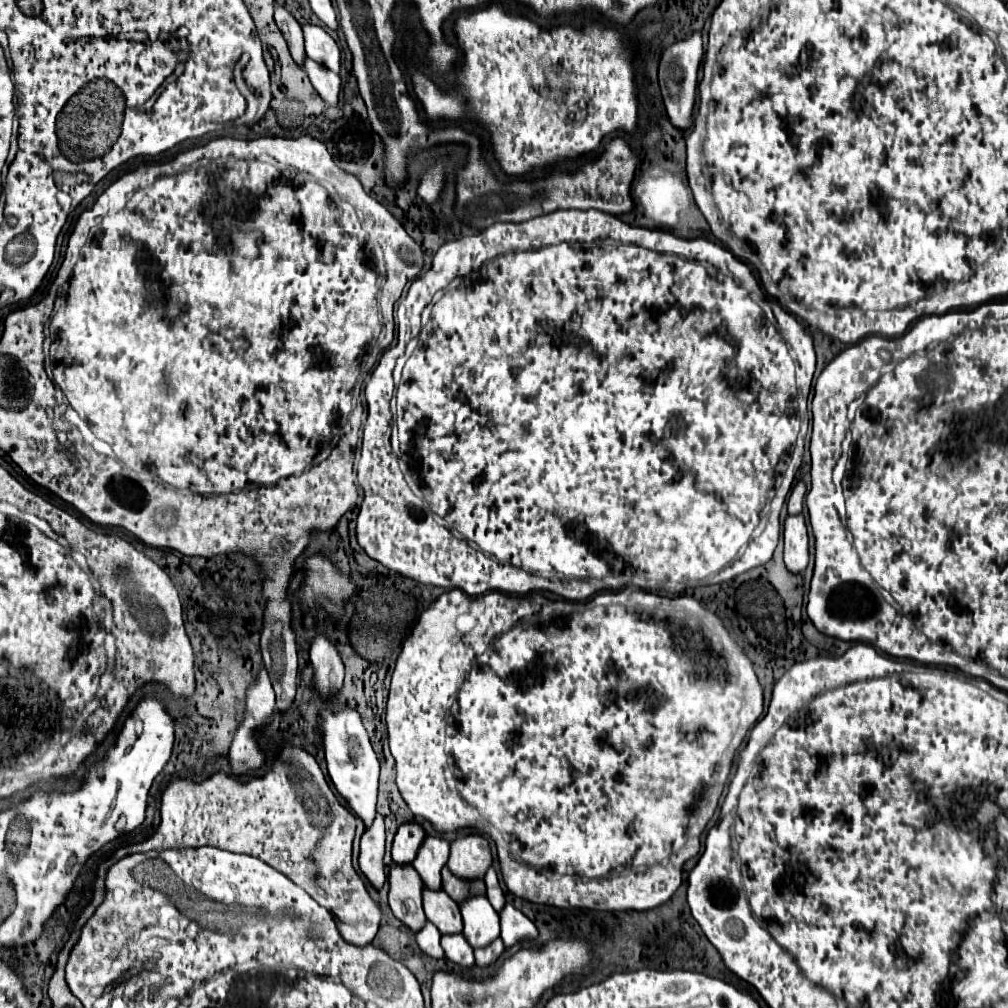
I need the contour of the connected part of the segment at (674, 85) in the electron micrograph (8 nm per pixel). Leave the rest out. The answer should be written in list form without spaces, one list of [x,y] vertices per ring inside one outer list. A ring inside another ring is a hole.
[[[701,31],[689,33],[689,37],[675,41],[669,45],[659,61],[659,87],[665,103],[665,111],[671,119],[671,123],[677,129],[687,129],[691,125],[691,111],[695,103],[695,93],[697,93],[697,71],[699,63],[703,57],[703,47],[701,47]]]

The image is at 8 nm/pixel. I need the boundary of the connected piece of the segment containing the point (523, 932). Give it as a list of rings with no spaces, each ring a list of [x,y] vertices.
[[[505,903],[499,917],[501,917],[501,939],[503,939],[505,947],[511,947],[511,945],[523,943],[523,941],[531,941],[537,937],[537,927],[533,925],[533,921],[529,921],[511,903]]]

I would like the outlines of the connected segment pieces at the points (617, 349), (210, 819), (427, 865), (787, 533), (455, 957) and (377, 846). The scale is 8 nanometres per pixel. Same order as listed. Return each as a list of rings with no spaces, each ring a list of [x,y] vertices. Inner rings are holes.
[[[589,209],[589,211],[557,210],[553,213],[547,213],[547,215],[541,215],[541,217],[535,217],[535,219],[529,219],[525,223],[495,223],[479,235],[447,241],[435,253],[431,269],[421,273],[411,283],[407,297],[399,301],[394,317],[398,331],[397,339],[399,340],[395,347],[389,348],[383,353],[383,357],[379,359],[379,365],[371,373],[371,379],[365,387],[367,419],[365,419],[365,427],[363,427],[363,447],[361,447],[361,459],[359,459],[359,485],[363,489],[363,503],[359,509],[357,529],[355,529],[359,545],[363,547],[363,551],[371,559],[379,561],[387,569],[391,569],[403,577],[409,577],[409,579],[423,583],[423,585],[433,585],[433,587],[443,587],[443,589],[461,589],[473,597],[487,593],[487,591],[501,591],[501,593],[509,593],[509,595],[549,591],[549,593],[555,593],[564,599],[586,601],[597,591],[618,591],[627,585],[635,585],[635,587],[641,587],[645,590],[664,590],[677,594],[687,588],[730,581],[749,569],[767,563],[777,547],[779,517],[783,504],[802,464],[805,439],[809,429],[807,397],[810,393],[813,373],[815,373],[815,351],[813,351],[811,335],[805,331],[803,325],[799,325],[799,321],[793,315],[779,311],[779,315],[775,315],[773,323],[771,323],[760,307],[763,302],[765,302],[765,294],[761,286],[759,287],[753,272],[749,271],[749,267],[743,261],[735,259],[725,247],[721,247],[720,243],[700,237],[684,239],[669,233],[669,231],[661,231],[661,229],[631,227],[631,225],[619,221],[617,216],[602,211],[593,211],[593,209]],[[393,415],[396,415],[397,427],[399,427],[398,439],[399,442],[401,441],[399,454],[393,453],[393,449],[391,449]],[[433,513],[437,517],[441,517],[447,525],[437,523]],[[447,527],[457,529],[459,535],[453,531],[447,531]]]
[[[285,739],[271,769],[261,777],[239,781],[221,769],[201,781],[189,777],[173,779],[161,793],[161,823],[157,831],[145,841],[115,851],[113,857],[119,859],[149,849],[201,845],[255,855],[267,865],[281,869],[285,877],[303,887],[321,907],[331,911],[345,941],[367,945],[377,935],[381,909],[369,895],[367,881],[353,869],[354,836],[355,815],[329,787],[315,757],[305,749],[293,747]]]
[[[427,835],[417,851],[413,867],[429,889],[441,889],[441,867],[447,863],[449,843],[443,837]]]
[[[789,515],[783,523],[785,565],[791,573],[801,573],[809,561],[809,537],[803,515]]]
[[[453,933],[453,935],[443,935],[441,937],[441,947],[445,951],[445,957],[461,967],[473,967],[475,957],[473,957],[473,947],[465,941],[463,933]]]
[[[377,813],[373,825],[361,837],[361,855],[359,855],[359,869],[375,889],[379,889],[385,883],[383,853],[385,853],[385,827],[383,827],[383,815]]]

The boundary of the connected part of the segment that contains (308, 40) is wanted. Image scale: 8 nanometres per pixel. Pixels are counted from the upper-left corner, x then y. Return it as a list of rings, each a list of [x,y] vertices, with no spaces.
[[[305,23],[303,25],[303,35],[305,35],[305,53],[325,65],[327,69],[339,73],[339,67],[341,67],[341,57],[339,57],[339,47],[337,43],[329,37],[329,33],[323,29],[323,27],[317,27],[317,25],[311,25],[311,23]]]

